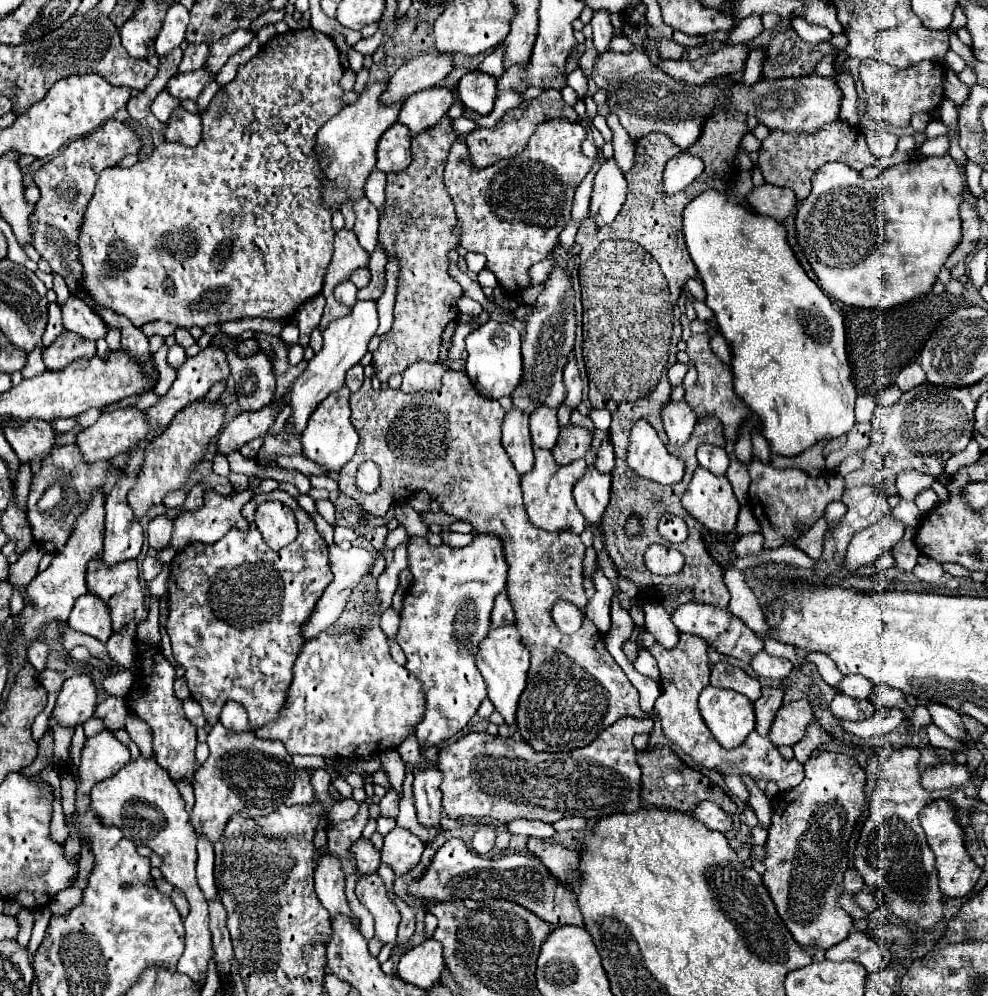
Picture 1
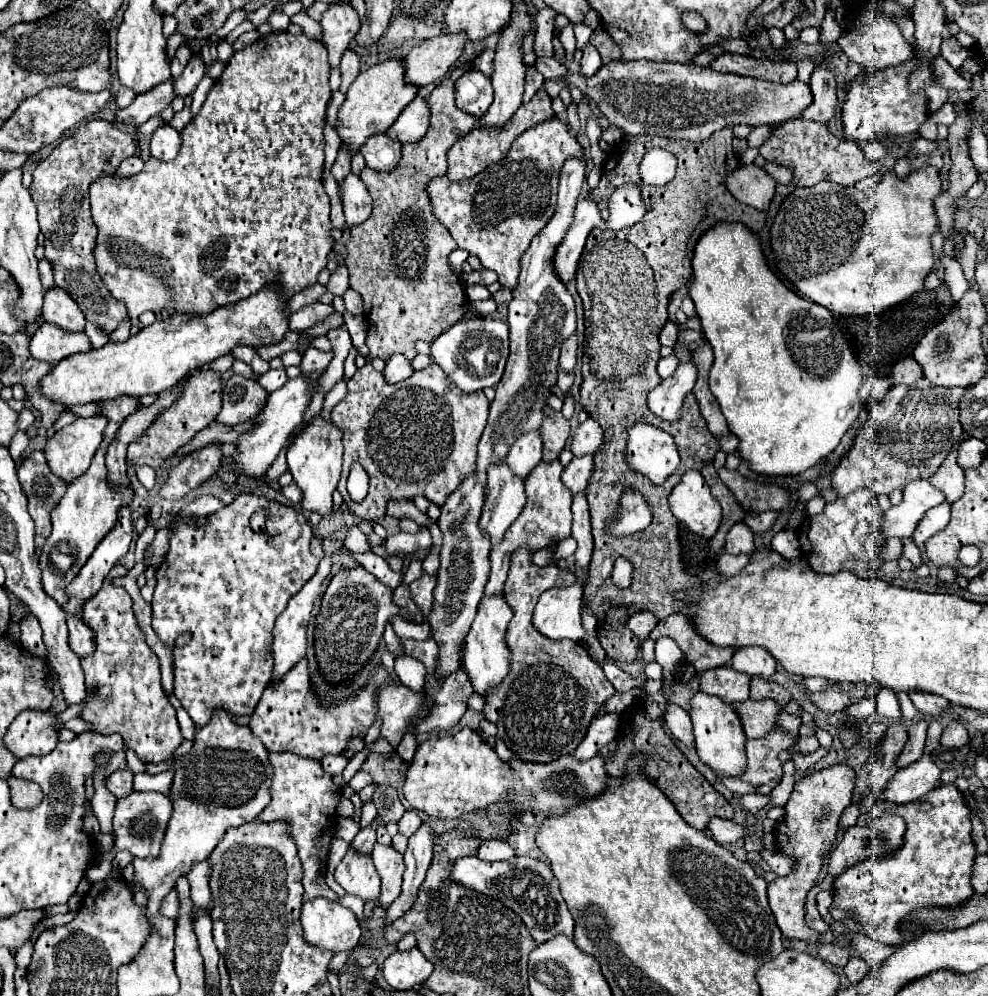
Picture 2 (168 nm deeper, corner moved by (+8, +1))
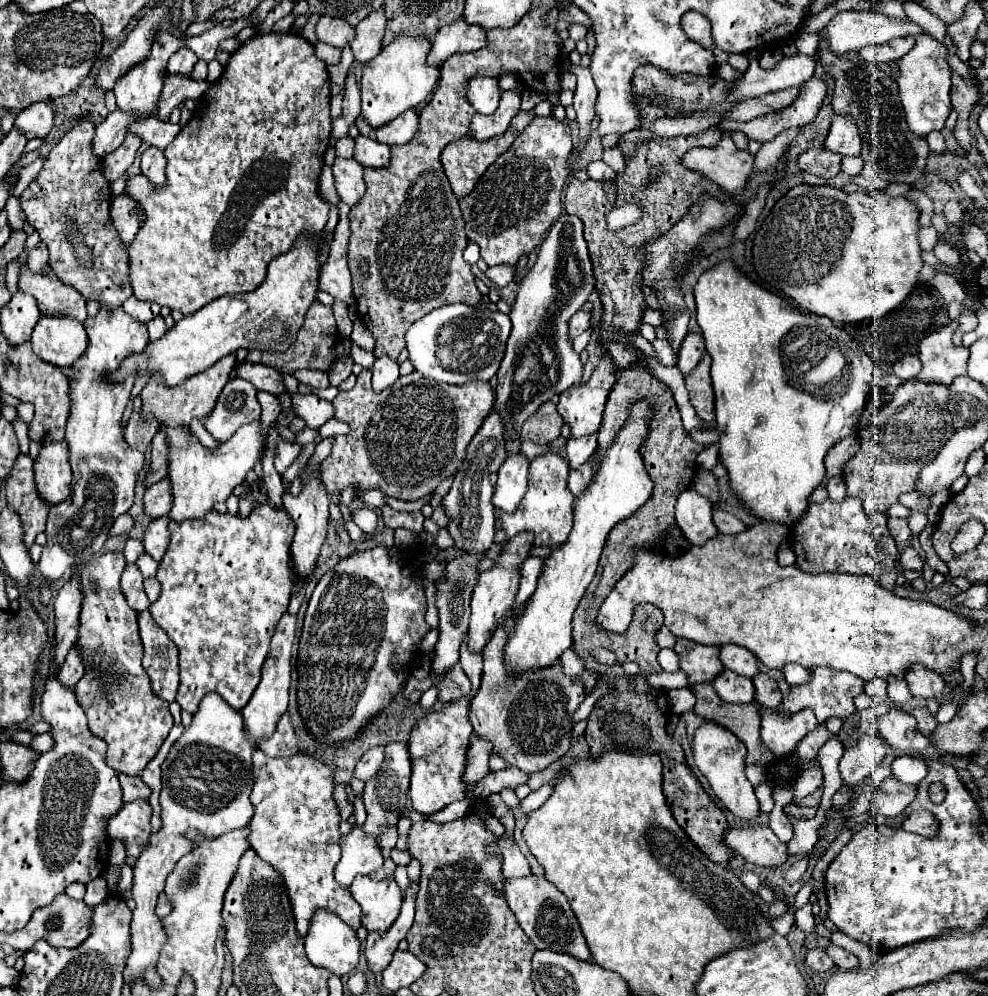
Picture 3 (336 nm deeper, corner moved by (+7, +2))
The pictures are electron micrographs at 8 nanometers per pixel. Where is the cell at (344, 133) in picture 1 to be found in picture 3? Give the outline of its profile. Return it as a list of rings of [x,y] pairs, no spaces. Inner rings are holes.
[[[396,36],[380,54],[364,64],[362,70],[362,116],[370,122],[372,128],[380,128],[400,116],[402,112],[416,108],[420,102],[428,98],[434,90],[434,84],[440,78],[440,66],[430,66],[426,62],[426,54],[430,52],[428,38],[412,38],[412,36]]]

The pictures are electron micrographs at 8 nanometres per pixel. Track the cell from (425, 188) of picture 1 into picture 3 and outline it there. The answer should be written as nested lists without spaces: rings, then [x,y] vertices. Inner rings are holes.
[[[536,8],[528,12],[520,24],[514,28],[494,28],[488,32],[488,46],[476,52],[468,54],[454,54],[442,64],[442,76],[436,86],[436,92],[432,100],[426,104],[426,108],[420,112],[418,120],[418,134],[406,144],[406,146],[394,146],[390,164],[384,168],[364,168],[366,176],[366,192],[360,198],[358,206],[350,210],[350,240],[348,240],[348,266],[352,272],[352,294],[356,298],[358,314],[362,322],[368,326],[368,330],[374,334],[376,348],[374,356],[390,356],[398,358],[398,354],[404,348],[404,334],[406,330],[420,320],[422,316],[430,314],[434,308],[462,302],[468,306],[476,306],[482,300],[482,294],[478,292],[474,284],[474,274],[470,264],[462,258],[462,252],[468,244],[466,232],[464,232],[464,218],[460,214],[458,198],[454,196],[448,178],[444,174],[444,168],[440,164],[440,152],[446,144],[460,140],[468,134],[470,120],[474,116],[472,104],[466,100],[466,80],[478,76],[478,74],[514,74],[527,81],[530,89],[535,89],[539,94],[545,94],[550,102],[552,110],[560,104],[560,46],[562,40],[552,24],[546,22],[548,8]],[[362,258],[368,258],[370,274],[364,278],[358,270],[358,264]]]

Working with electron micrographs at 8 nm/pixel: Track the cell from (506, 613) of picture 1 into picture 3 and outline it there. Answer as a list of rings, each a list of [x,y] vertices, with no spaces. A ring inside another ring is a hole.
[[[546,452],[530,462],[530,478],[528,478],[528,492],[522,498],[520,506],[514,514],[506,516],[502,514],[502,528],[506,530],[508,538],[514,538],[518,532],[530,530],[534,532],[534,546],[558,546],[566,542],[570,530],[572,530],[572,506],[574,506],[574,494],[568,488],[568,462],[556,454]]]

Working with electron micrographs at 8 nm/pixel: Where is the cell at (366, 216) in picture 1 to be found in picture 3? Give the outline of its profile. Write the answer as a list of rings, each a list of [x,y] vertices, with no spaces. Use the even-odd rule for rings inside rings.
[[[338,158],[332,166],[336,192],[340,200],[346,202],[350,208],[358,204],[358,200],[362,198],[362,192],[366,190],[362,180],[362,170],[364,166],[358,164],[356,160],[342,160],[342,158]]]

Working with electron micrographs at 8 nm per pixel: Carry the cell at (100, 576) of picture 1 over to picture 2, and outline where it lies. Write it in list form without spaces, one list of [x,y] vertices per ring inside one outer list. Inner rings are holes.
[[[115,565],[103,581],[101,591],[97,591],[93,599],[87,599],[83,607],[83,621],[95,631],[97,649],[93,655],[81,659],[81,667],[85,671],[87,689],[99,689],[81,717],[89,721],[97,733],[119,733],[125,745],[131,747],[143,763],[161,763],[175,755],[183,737],[175,709],[161,687],[157,655],[153,655],[153,649],[145,643],[145,635],[141,635],[141,629],[137,627],[133,599],[121,585],[113,583],[125,573],[127,569],[123,565]]]

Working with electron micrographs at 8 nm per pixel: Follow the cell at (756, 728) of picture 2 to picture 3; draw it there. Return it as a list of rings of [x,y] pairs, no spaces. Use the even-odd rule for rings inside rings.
[[[698,684],[694,688],[694,694],[696,694],[696,706],[694,706],[694,714],[700,716],[702,720],[708,720],[708,722],[716,722],[716,724],[722,724],[726,730],[730,730],[734,736],[738,736],[748,754],[746,754],[746,764],[760,764],[760,766],[766,766],[766,762],[770,758],[774,758],[760,742],[760,706],[756,702],[750,702],[750,704],[726,704],[718,698],[716,690],[710,686],[710,684]]]

